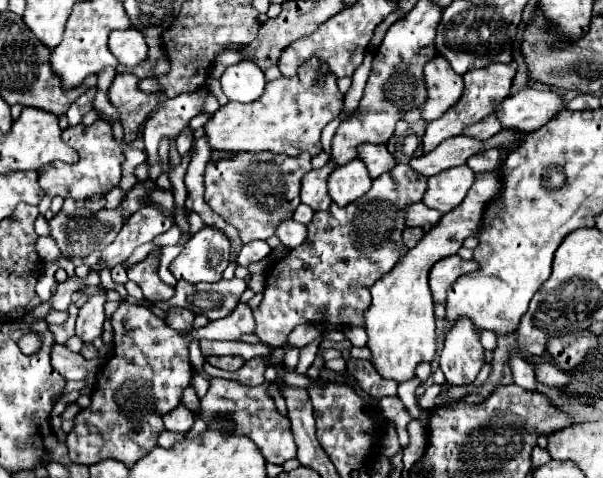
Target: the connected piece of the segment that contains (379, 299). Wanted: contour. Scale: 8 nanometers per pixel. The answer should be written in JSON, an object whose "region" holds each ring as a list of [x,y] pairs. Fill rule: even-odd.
{"region":[[[487,172],[477,174],[475,184],[467,192],[465,200],[447,212],[439,224],[435,224],[415,248],[403,256],[391,274],[383,276],[383,280],[375,282],[371,288],[371,306],[365,312],[365,332],[367,332],[367,348],[371,350],[371,364],[385,380],[395,380],[397,384],[407,382],[415,376],[415,368],[421,362],[431,362],[437,346],[435,346],[435,312],[431,290],[427,284],[427,276],[431,266],[451,254],[457,254],[463,240],[475,236],[481,228],[481,214],[487,200],[499,194],[499,174]]]}

